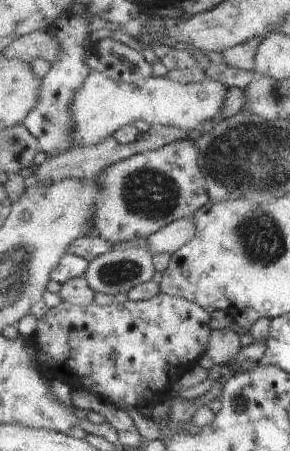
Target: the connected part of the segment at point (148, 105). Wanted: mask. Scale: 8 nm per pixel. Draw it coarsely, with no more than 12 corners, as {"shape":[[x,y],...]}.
{"shape":[[91,71],[75,92],[73,147],[135,122],[199,129],[220,119],[221,80],[139,86]]}

